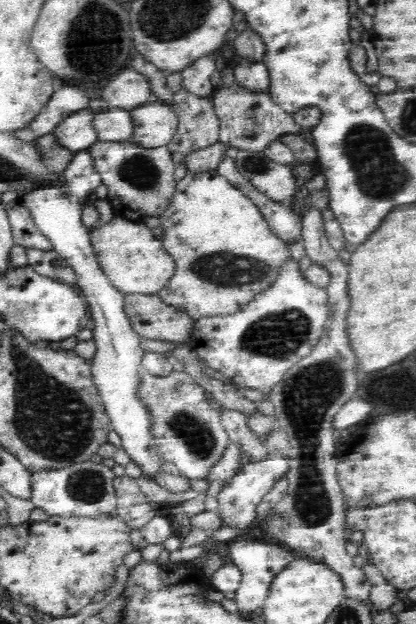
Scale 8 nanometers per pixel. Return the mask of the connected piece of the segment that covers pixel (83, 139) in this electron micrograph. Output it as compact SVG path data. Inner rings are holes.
M88 108L76 110L58 122L50 134L65 150L77 153L85 151L90 144L98 141L91 125L92 116L93 111Z

